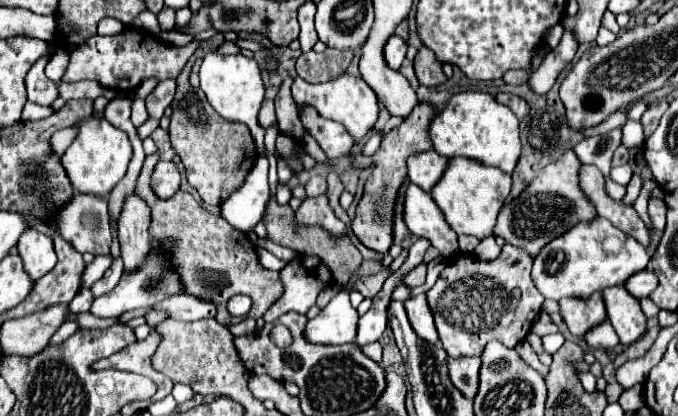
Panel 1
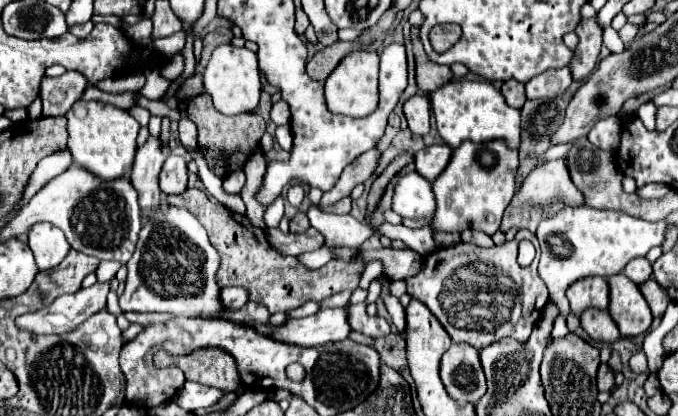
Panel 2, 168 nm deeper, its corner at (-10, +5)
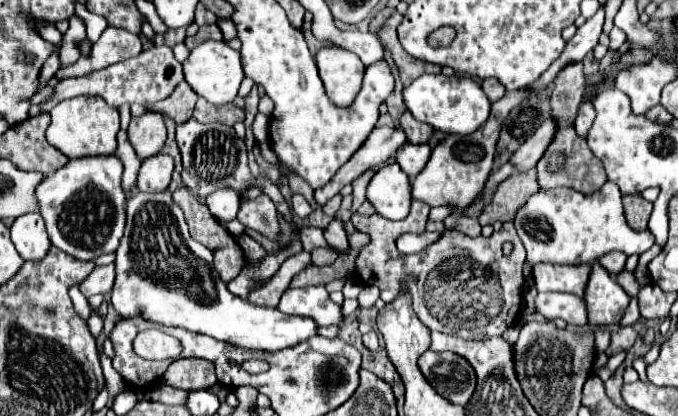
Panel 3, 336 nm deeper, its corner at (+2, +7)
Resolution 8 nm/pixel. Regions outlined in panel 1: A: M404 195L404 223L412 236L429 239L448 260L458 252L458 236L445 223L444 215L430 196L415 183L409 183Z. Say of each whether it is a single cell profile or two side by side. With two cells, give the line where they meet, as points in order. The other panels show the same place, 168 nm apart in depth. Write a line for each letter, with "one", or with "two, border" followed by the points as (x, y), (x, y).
A: one

